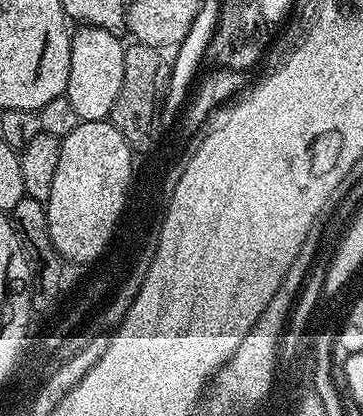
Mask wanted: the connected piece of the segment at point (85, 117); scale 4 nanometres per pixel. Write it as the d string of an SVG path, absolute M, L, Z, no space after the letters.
M82 25L71 38L71 72L64 97L71 100L75 112L83 122L100 122L108 119L123 84L123 56L125 46L116 34L94 26Z

